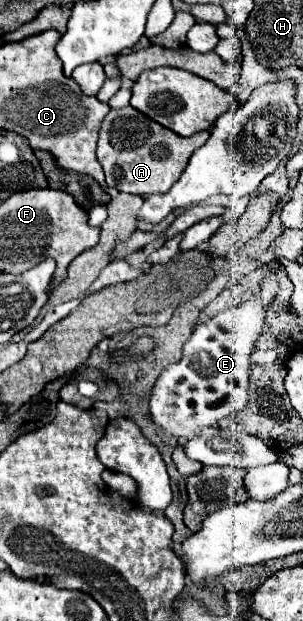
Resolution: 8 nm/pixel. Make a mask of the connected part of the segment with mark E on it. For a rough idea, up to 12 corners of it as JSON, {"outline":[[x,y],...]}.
{"outline":[[278,281],[196,327],[150,397],[180,443],[246,407]]}

